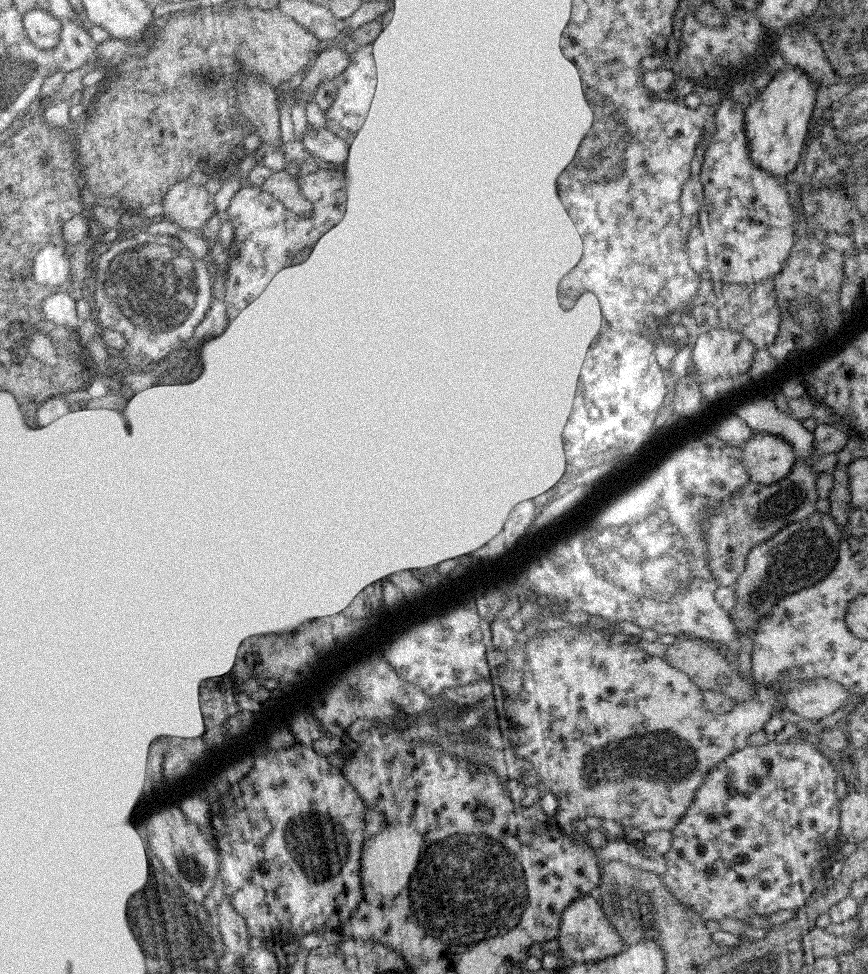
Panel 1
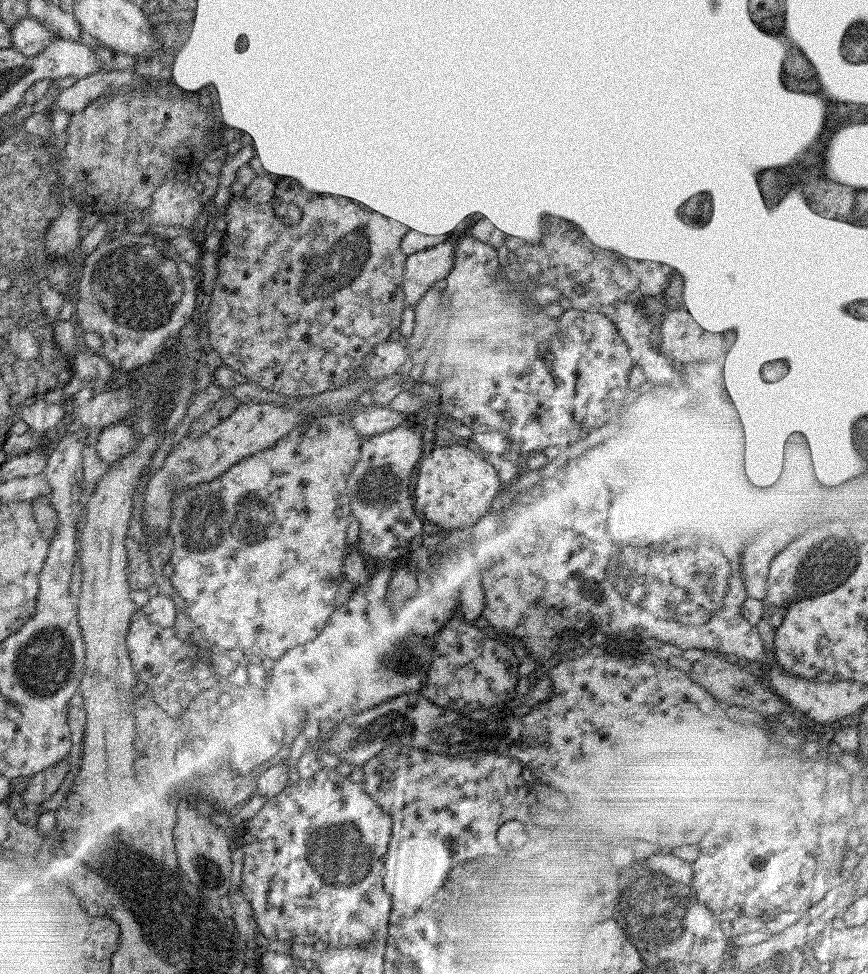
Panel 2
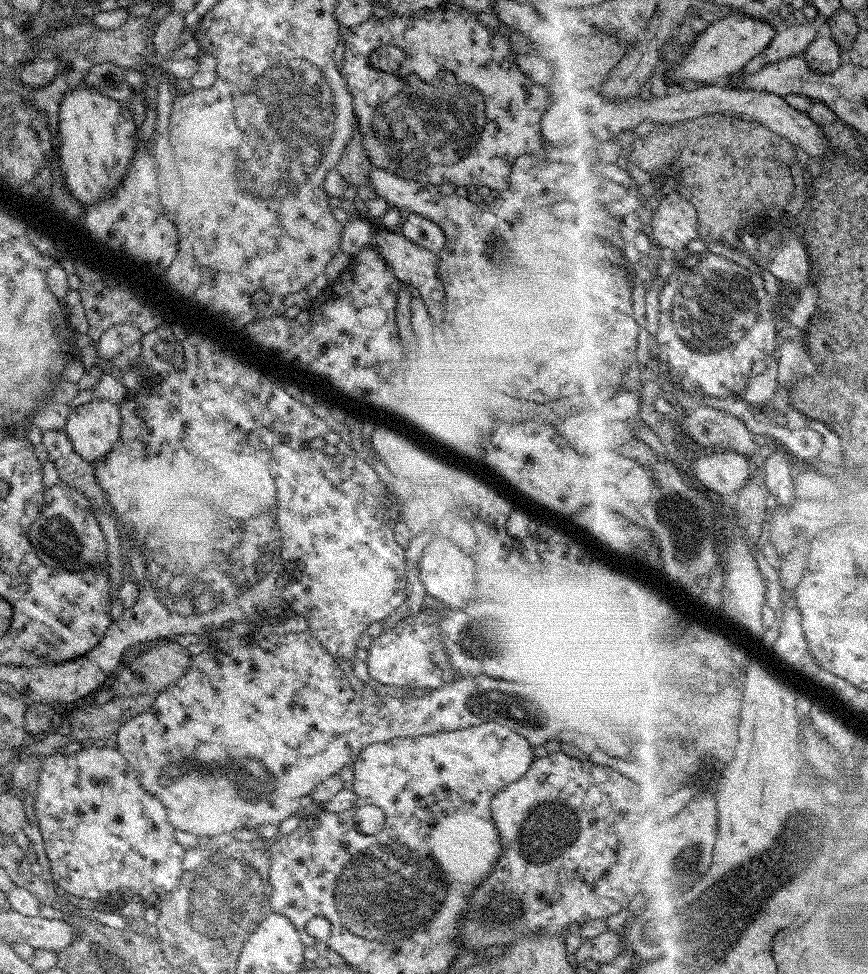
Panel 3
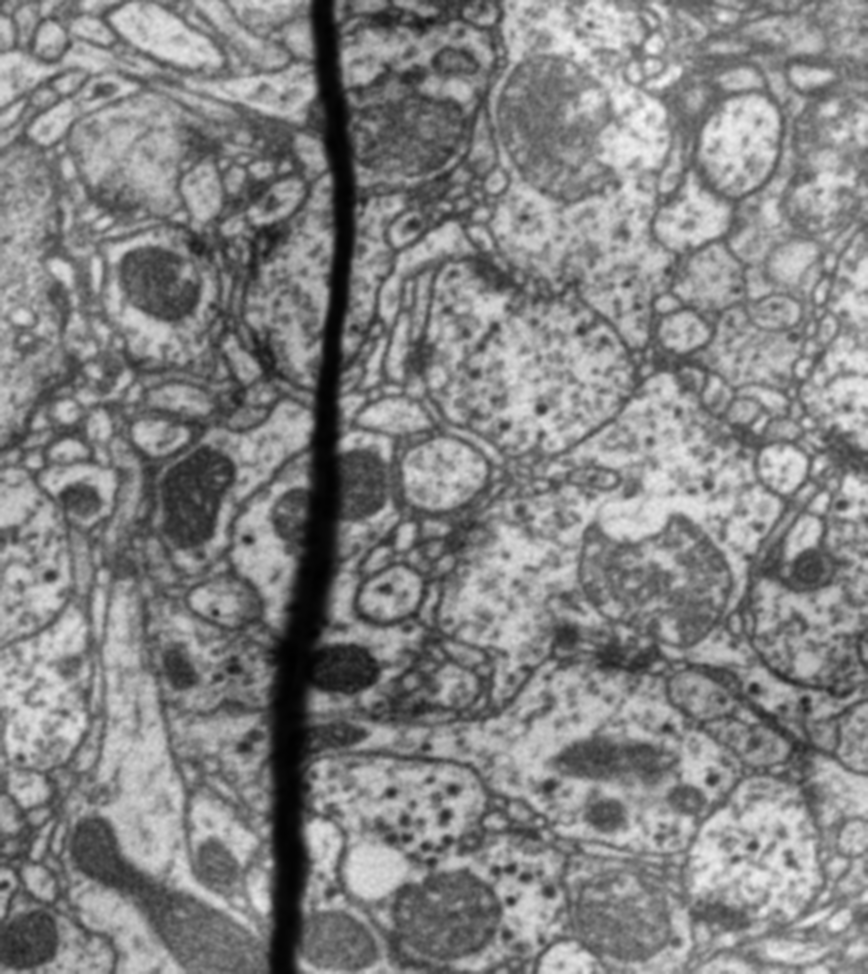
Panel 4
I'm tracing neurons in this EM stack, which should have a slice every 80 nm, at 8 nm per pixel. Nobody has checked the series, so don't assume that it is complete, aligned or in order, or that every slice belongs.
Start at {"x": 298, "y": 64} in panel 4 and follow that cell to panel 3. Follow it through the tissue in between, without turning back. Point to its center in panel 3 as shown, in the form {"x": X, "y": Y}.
{"x": 607, "y": 118}

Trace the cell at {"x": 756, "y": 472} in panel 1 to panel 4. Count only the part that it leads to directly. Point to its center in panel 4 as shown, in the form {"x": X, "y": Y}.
{"x": 784, "y": 467}

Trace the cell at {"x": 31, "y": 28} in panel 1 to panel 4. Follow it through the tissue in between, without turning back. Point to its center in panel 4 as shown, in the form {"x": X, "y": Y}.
{"x": 51, "y": 42}

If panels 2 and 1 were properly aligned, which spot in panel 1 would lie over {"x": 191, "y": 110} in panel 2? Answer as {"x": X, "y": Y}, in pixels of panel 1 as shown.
{"x": 204, "y": 108}

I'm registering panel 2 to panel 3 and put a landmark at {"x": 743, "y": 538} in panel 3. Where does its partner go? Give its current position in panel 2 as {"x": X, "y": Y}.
{"x": 101, "y": 507}

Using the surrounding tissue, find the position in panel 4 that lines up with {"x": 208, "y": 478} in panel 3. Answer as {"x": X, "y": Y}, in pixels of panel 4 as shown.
{"x": 660, "y": 514}

